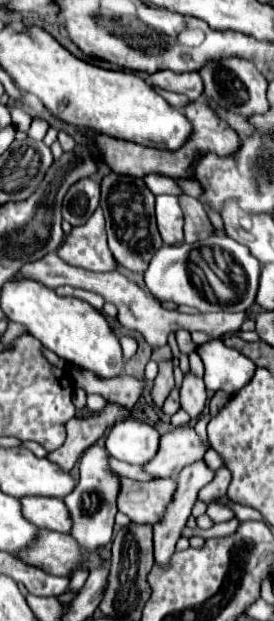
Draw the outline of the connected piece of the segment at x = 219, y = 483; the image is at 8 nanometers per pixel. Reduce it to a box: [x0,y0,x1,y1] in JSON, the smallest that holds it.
[198,467,232,505]

